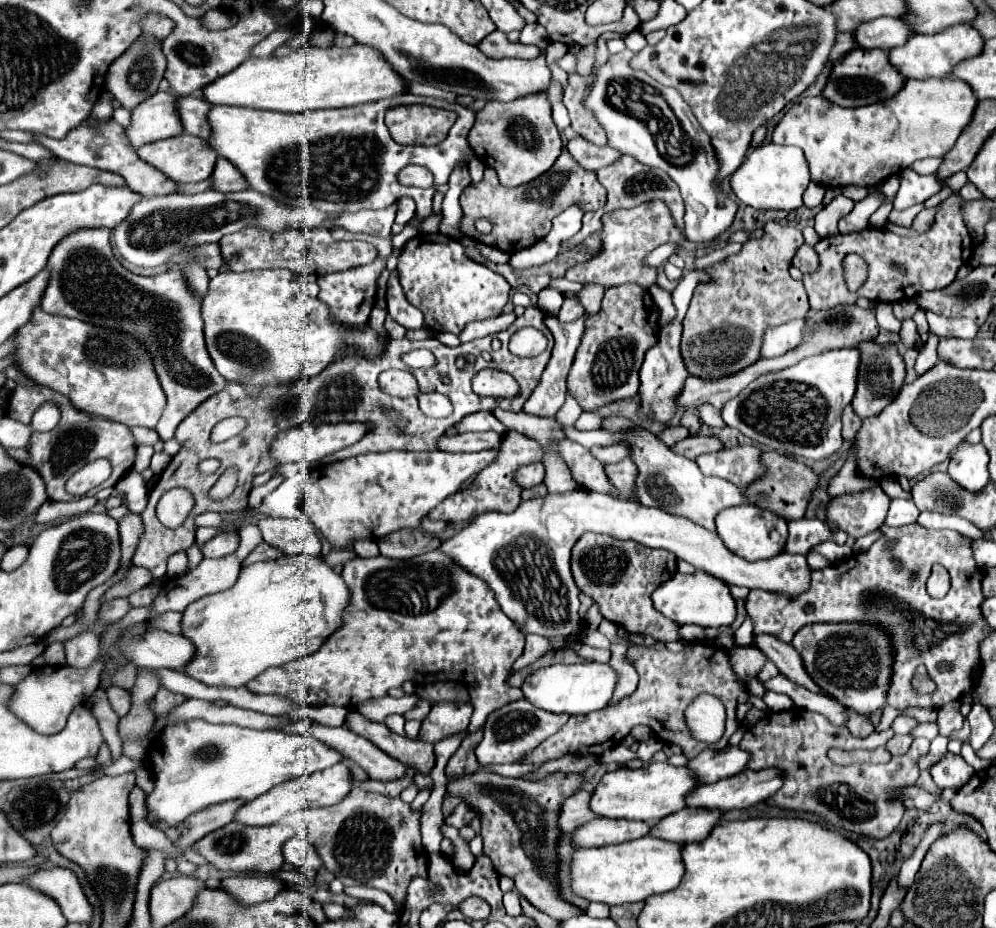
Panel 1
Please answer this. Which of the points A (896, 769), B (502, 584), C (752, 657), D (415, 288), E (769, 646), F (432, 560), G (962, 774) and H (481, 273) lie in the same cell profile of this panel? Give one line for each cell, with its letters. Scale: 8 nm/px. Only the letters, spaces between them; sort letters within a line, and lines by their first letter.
A
B
C
D H
E
F
G

